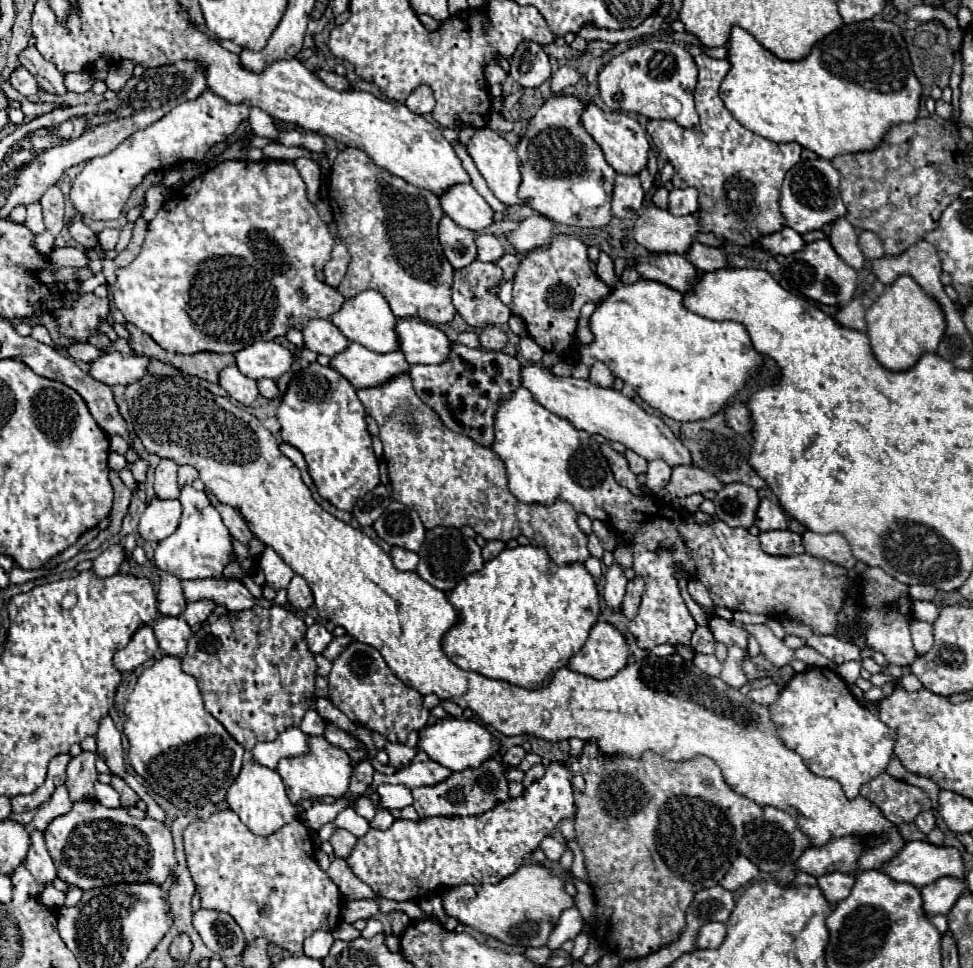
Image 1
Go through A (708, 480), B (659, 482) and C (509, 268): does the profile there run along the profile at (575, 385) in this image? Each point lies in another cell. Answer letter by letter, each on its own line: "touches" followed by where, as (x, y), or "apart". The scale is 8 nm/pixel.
A: touches (682, 464)
B: touches (663, 460)
C: apart

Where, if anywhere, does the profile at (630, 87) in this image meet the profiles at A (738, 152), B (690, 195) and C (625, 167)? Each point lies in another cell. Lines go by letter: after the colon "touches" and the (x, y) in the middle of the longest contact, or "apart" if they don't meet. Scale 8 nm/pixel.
A: touches (693, 100)
B: apart
C: touches (623, 112)

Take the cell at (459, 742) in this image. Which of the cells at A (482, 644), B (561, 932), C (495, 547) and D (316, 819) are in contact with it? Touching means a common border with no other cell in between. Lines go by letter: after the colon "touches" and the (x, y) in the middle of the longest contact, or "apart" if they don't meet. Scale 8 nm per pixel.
A: apart
B: apart
C: apart
D: apart

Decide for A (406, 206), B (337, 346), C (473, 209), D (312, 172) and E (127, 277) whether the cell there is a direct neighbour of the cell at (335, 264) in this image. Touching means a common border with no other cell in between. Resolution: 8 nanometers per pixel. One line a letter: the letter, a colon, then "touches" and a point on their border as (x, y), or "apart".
A: touches (349, 260)
B: apart
C: apart
D: apart
E: touches (330, 255)

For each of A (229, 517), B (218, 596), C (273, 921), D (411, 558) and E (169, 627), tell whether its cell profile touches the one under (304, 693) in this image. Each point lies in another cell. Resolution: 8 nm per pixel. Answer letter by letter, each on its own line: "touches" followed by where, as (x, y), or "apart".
A: apart
B: touches (245, 609)
C: apart
D: apart
E: touches (186, 646)

